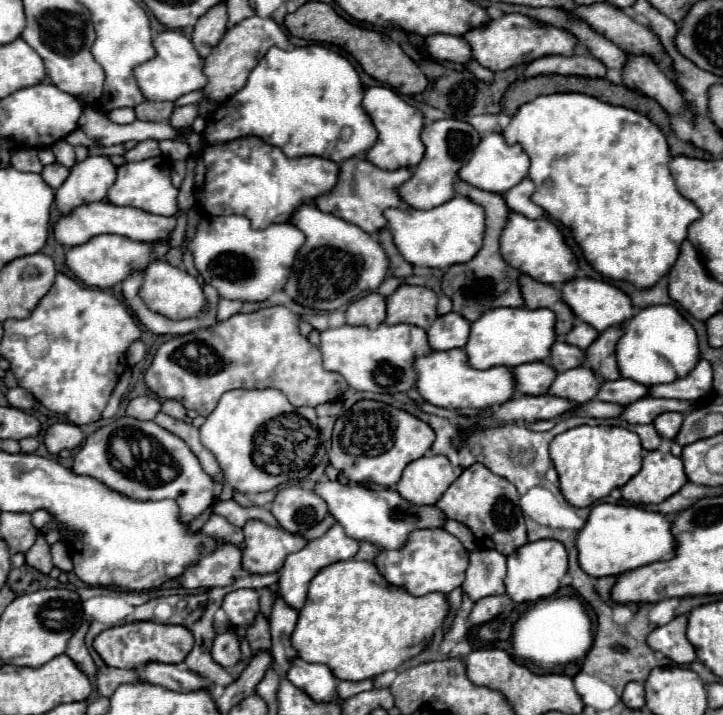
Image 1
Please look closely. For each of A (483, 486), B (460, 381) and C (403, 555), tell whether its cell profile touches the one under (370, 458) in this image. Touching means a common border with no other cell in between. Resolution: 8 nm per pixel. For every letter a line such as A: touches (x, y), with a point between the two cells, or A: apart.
A: apart
B: apart
C: apart

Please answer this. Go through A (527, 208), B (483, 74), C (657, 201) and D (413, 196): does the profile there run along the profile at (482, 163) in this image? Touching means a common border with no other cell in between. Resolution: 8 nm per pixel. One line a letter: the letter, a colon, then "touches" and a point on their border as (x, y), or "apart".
A: touches (515, 184)
B: apart
C: touches (522, 148)
D: touches (469, 158)

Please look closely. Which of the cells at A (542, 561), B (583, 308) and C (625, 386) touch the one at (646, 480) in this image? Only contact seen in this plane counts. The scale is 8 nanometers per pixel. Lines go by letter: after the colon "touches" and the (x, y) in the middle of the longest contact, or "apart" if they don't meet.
A: apart
B: apart
C: apart

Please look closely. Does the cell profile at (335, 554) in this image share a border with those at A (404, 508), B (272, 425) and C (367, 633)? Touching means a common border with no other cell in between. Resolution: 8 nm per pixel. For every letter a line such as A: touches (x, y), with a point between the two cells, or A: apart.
A: touches (346, 532)
B: apart
C: touches (315, 575)

